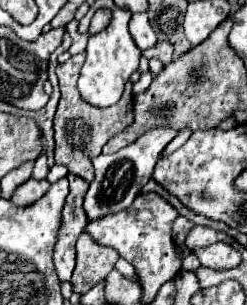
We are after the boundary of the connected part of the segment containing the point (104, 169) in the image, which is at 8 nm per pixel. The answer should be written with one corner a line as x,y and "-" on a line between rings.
156,128
146,132
142,138
138,138
134,144
128,144
116,154
100,154
94,160
94,170
96,178
90,184
86,198
84,198
84,210
88,220
98,220
108,214
116,214
126,210
134,198
140,194
142,186
152,178
152,170
160,158
160,152
166,148
166,144
174,138
176,134
170,128

